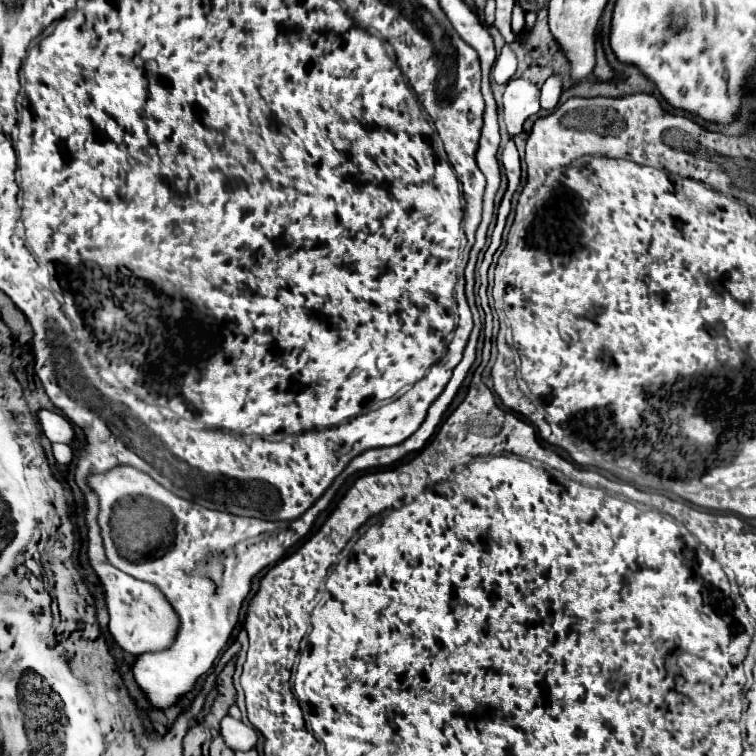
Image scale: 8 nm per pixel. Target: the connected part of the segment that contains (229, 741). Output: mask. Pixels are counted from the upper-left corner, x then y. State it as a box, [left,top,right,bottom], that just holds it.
[221,716,257,750]

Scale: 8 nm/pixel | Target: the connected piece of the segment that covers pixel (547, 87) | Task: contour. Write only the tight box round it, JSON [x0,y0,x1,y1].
[541,76,561,110]

